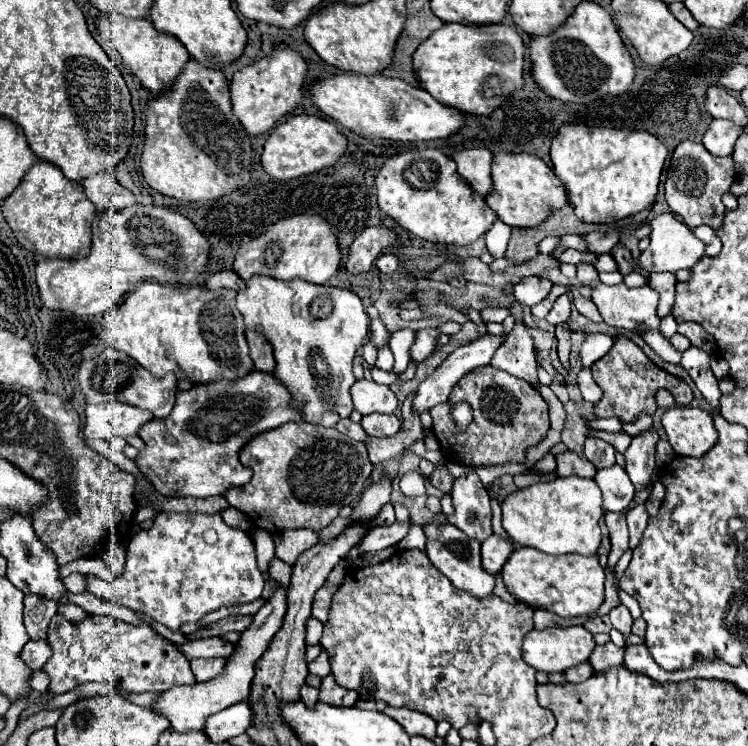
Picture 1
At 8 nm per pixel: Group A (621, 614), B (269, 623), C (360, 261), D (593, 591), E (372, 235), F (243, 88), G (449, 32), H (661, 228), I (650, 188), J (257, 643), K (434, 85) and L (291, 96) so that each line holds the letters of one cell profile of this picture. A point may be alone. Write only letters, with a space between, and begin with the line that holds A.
A
B J
C E
D
F L
G K
H
I

